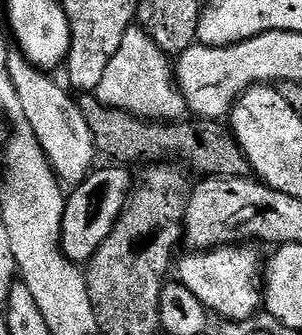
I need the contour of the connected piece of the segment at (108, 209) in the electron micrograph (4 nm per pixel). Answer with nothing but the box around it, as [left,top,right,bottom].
[62,167,132,262]

